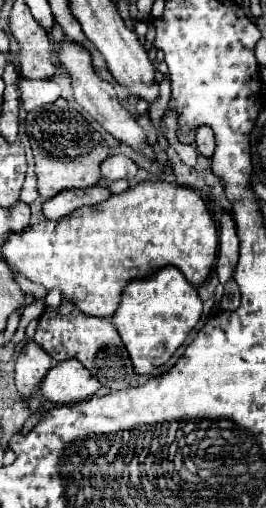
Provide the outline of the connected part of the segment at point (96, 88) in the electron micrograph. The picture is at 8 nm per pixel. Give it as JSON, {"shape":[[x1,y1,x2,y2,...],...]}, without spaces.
{"shape":[[61,43,61,45,55,45,55,49,57,49,57,53,59,53,61,63,65,65,65,69,69,71,69,75,71,75,71,79,73,79,73,95,75,95,77,103,79,103,107,133,111,133,117,141,127,143,127,145,131,145,131,147,137,149,137,151,143,151,147,157,155,157,153,149,151,149,151,147,147,145,147,141,145,141,143,129,141,129,141,127,137,125,137,121,129,115,129,111,127,111,125,107,121,107,113,85,107,83,107,81,103,81,103,79,99,79,99,77,95,75,95,69,93,69,93,65,91,65,89,53,87,53,83,47,75,45,75,43]]}

